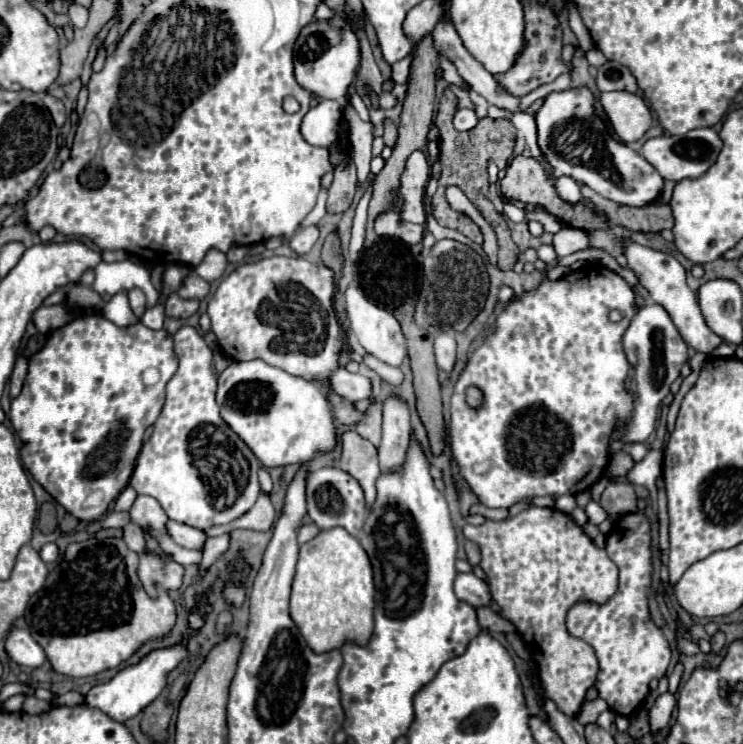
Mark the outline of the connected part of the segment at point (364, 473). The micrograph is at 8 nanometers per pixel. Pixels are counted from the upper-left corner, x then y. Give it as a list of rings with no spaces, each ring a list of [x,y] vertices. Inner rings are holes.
[[[349,431],[341,437],[343,441],[343,457],[341,457],[341,469],[347,471],[351,477],[355,477],[365,493],[367,509],[373,509],[373,499],[377,497],[375,483],[381,475],[377,465],[377,449],[359,437],[355,431]]]

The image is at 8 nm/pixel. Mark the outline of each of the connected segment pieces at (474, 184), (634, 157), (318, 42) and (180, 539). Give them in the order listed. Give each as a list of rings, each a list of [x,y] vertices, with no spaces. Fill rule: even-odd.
[[[447,89],[439,101],[439,111],[437,111],[437,117],[435,117],[435,125],[439,127],[439,161],[441,161],[441,175],[445,175],[449,179],[447,187],[449,185],[457,185],[465,195],[467,199],[481,211],[481,215],[491,223],[491,227],[495,229],[497,233],[497,239],[499,239],[499,269],[511,269],[515,259],[517,259],[517,249],[515,245],[511,243],[511,233],[509,233],[509,227],[507,227],[507,221],[503,215],[499,215],[491,201],[487,199],[487,189],[489,189],[489,181],[487,181],[487,165],[489,161],[495,161],[499,169],[505,169],[507,163],[509,163],[509,157],[513,155],[513,145],[515,145],[515,129],[511,127],[511,123],[507,119],[481,119],[479,125],[471,131],[457,131],[453,129],[453,115],[457,111],[457,97]],[[489,127],[499,127],[503,131],[503,141],[493,147],[491,143],[487,145],[487,129]]]
[[[587,87],[549,93],[543,107],[537,111],[537,135],[545,159],[557,173],[589,185],[615,203],[645,207],[657,201],[663,191],[663,179],[655,167],[625,143],[609,137],[609,125],[595,115],[593,95]]]
[[[333,15],[331,19],[315,19],[301,29],[301,35],[295,43],[295,79],[301,87],[311,91],[321,99],[343,99],[349,91],[349,85],[357,77],[357,69],[361,65],[361,49],[355,29],[341,15]]]
[[[177,521],[167,523],[167,533],[171,535],[171,539],[177,545],[181,545],[185,549],[197,549],[197,551],[203,551],[205,543],[209,539],[209,535],[205,531],[189,527],[189,525],[183,525],[183,523],[177,523]]]

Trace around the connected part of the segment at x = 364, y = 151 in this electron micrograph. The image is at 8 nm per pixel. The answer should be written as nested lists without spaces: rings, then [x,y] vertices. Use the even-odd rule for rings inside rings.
[[[343,109],[345,119],[351,123],[351,133],[349,133],[349,155],[357,167],[357,179],[359,183],[365,183],[369,177],[369,163],[371,163],[371,141],[375,137],[375,125],[365,123],[359,119],[359,115],[351,109]]]

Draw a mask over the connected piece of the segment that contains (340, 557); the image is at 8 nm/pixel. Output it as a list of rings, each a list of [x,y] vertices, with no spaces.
[[[343,527],[321,531],[315,539],[299,547],[297,573],[291,587],[291,619],[297,623],[301,635],[315,653],[339,649],[345,641],[357,641],[359,645],[365,645],[373,633],[373,605],[375,605],[373,595],[375,585],[369,557],[365,555],[361,543],[353,535],[349,535]]]

